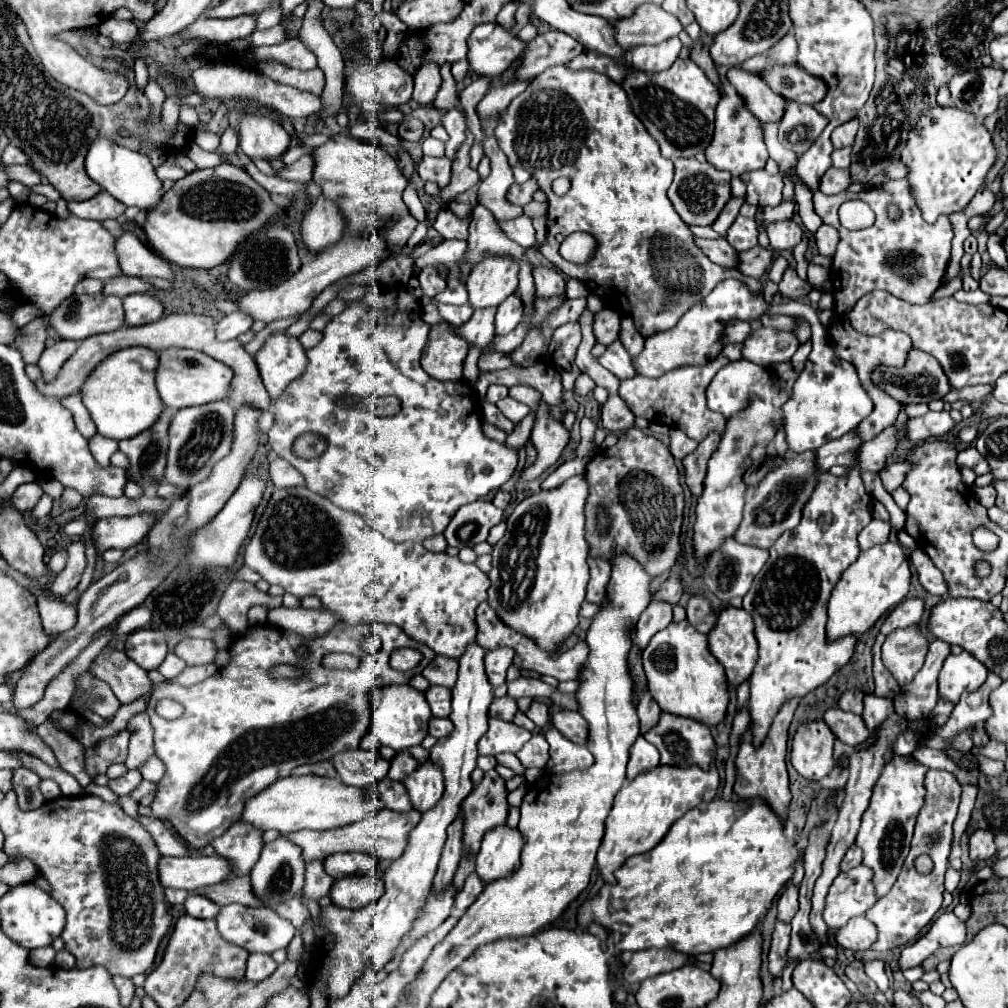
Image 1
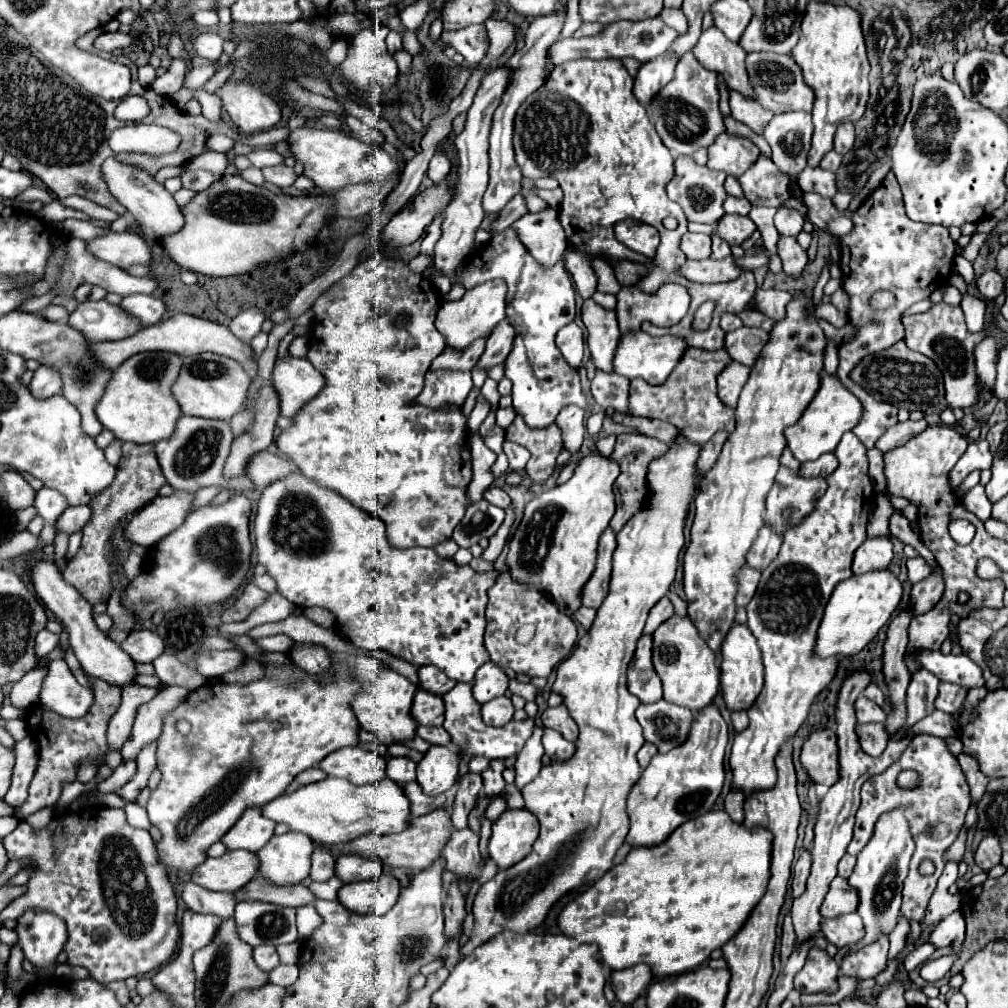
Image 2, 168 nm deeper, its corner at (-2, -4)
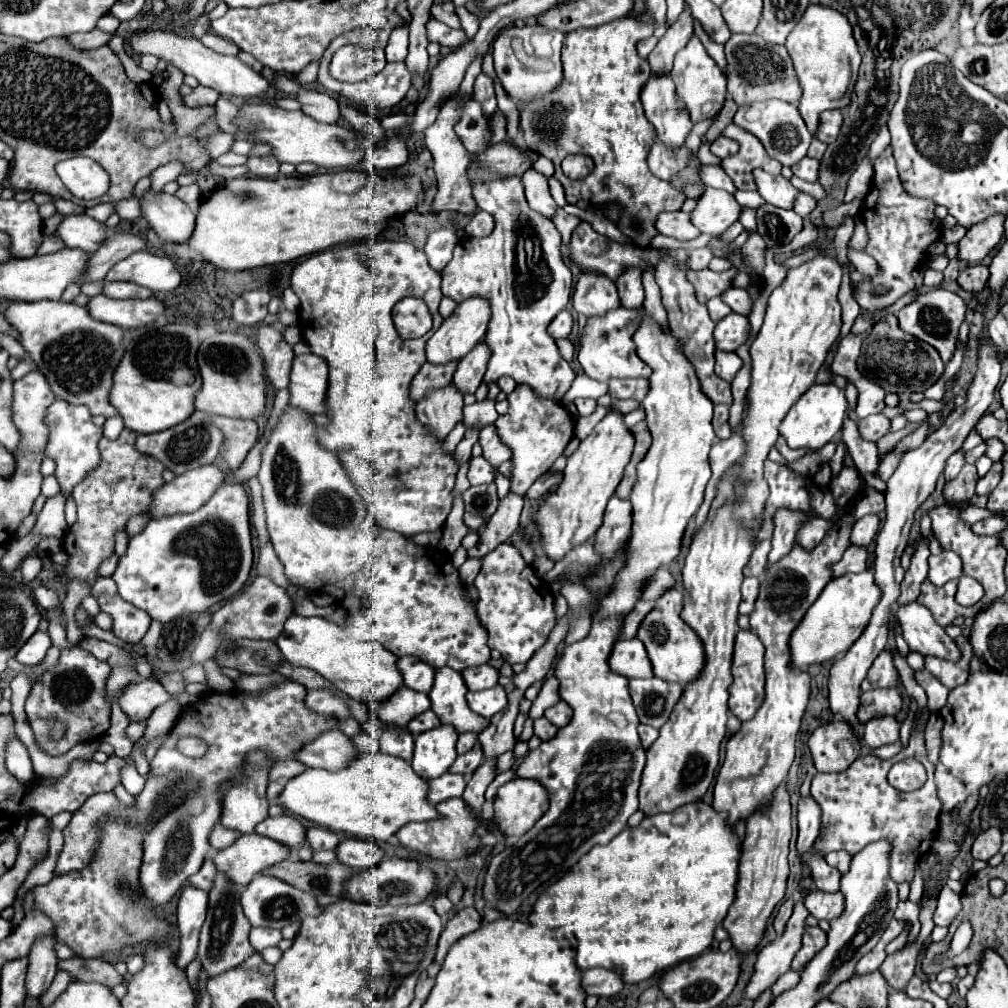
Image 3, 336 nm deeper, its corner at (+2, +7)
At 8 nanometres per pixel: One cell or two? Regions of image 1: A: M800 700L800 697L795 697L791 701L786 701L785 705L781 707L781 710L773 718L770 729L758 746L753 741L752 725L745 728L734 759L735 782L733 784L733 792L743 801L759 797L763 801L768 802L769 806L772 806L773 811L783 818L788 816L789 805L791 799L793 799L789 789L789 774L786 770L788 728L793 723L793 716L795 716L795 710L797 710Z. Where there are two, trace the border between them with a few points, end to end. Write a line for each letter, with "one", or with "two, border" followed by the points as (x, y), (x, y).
A: one

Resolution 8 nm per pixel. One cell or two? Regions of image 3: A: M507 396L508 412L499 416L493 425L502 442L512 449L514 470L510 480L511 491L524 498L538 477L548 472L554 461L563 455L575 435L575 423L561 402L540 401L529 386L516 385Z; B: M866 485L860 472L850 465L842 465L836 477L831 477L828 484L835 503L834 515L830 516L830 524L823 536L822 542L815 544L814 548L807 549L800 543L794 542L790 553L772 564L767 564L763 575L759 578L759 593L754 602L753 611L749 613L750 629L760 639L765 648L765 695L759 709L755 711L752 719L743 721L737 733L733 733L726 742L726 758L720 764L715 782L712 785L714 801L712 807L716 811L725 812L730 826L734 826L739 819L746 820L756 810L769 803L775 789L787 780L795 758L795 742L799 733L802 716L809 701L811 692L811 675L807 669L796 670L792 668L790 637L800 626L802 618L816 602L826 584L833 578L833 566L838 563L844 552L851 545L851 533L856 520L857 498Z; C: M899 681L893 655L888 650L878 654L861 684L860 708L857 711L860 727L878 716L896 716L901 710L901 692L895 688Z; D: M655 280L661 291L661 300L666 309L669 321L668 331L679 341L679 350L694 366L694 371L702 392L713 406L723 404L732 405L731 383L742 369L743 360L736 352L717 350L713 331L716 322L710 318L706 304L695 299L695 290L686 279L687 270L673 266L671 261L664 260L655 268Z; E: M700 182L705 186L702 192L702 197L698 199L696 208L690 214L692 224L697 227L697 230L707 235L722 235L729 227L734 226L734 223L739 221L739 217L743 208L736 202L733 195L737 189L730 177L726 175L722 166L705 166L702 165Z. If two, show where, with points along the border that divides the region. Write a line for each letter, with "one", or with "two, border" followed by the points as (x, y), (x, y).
A: one
B: one
C: two, border (894, 688), (879, 687), (861, 692)
D: two, border (717, 350), (714, 353), (714, 371), (720, 378), (730, 383)
E: two, border (705, 186), (726, 190), (732, 195)

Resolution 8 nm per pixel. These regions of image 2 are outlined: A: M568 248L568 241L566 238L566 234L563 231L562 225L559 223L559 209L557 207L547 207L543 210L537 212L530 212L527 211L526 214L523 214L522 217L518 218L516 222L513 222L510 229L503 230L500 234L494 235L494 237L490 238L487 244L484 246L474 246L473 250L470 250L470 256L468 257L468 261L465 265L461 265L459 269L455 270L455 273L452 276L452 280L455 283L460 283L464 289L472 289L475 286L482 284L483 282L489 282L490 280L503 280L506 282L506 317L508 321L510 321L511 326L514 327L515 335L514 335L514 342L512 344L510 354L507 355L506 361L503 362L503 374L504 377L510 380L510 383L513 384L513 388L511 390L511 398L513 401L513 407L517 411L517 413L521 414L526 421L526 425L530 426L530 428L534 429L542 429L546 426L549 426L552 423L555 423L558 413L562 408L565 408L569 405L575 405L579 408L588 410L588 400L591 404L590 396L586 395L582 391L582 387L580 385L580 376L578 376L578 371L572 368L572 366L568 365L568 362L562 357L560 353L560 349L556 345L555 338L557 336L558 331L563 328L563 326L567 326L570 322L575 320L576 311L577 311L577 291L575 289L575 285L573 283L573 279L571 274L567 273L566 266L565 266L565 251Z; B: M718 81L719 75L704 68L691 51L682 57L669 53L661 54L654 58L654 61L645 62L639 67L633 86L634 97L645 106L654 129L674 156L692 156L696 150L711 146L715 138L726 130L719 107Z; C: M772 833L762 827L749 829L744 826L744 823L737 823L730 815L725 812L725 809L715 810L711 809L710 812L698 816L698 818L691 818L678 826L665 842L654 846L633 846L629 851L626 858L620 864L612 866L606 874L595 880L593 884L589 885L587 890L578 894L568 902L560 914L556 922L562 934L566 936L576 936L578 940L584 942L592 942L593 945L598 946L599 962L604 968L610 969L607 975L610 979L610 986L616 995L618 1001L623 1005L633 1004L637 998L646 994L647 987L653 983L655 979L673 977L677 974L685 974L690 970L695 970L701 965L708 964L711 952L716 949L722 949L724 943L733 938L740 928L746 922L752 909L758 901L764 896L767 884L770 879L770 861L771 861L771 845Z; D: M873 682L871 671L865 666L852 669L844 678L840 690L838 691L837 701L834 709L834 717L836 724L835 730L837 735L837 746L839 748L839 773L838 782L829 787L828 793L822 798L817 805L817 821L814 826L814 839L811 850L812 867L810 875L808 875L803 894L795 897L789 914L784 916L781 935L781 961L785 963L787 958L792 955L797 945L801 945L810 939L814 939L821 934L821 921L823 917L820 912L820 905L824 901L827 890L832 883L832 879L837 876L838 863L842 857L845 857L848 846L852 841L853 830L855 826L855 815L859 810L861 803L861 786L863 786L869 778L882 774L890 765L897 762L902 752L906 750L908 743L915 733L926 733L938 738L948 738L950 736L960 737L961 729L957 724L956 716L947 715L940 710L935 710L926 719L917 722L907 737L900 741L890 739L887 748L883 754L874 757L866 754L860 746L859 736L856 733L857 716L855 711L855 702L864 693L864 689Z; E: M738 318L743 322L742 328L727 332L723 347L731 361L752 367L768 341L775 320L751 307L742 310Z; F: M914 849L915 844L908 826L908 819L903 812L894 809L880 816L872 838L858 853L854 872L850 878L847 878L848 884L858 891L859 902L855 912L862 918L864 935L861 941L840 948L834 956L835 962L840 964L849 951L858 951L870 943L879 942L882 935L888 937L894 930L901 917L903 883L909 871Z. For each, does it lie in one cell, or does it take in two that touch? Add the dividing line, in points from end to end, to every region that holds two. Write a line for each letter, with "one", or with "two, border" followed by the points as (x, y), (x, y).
A: two, border (510, 227), (517, 234), (522, 244), (544, 266), (551, 265), (562, 257)
B: two, border (679, 57), (675, 63), (674, 77), (645, 106)
C: two, border (611, 971), (628, 968), (636, 964), (646, 964), (654, 979)
D: two, border (788, 914), (792, 920), (792, 927), (795, 933), (794, 943), (796, 945)
E: two, border (743, 325), (761, 327), (768, 332)
F: one

